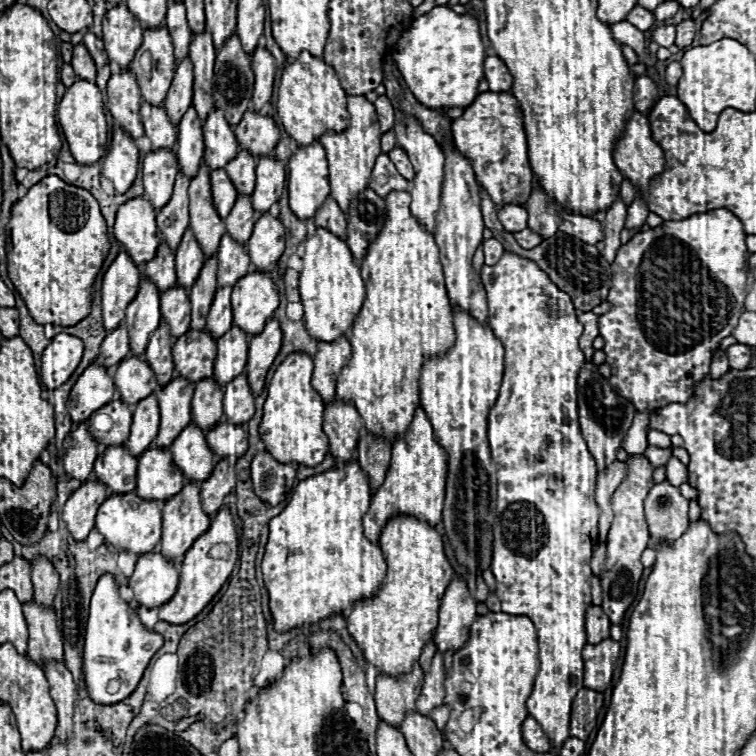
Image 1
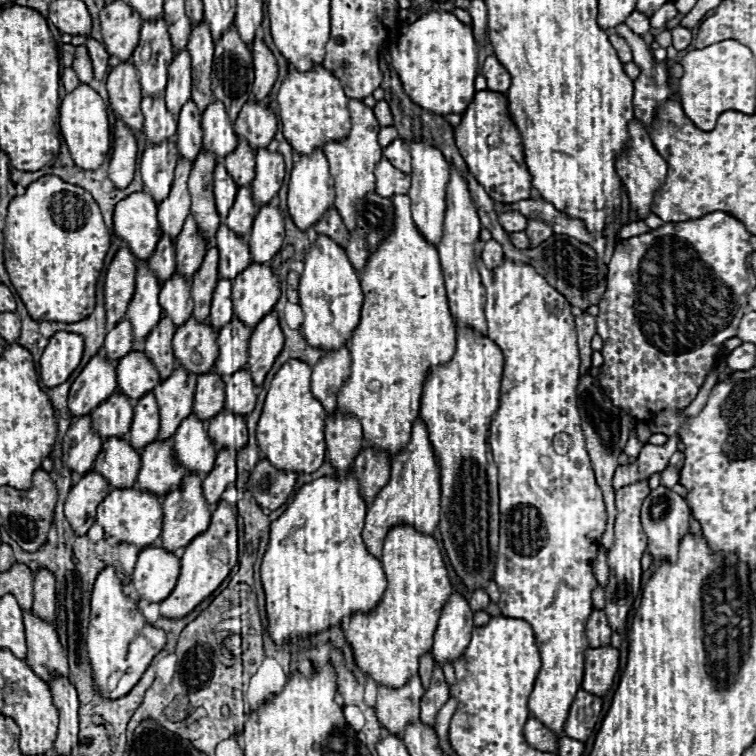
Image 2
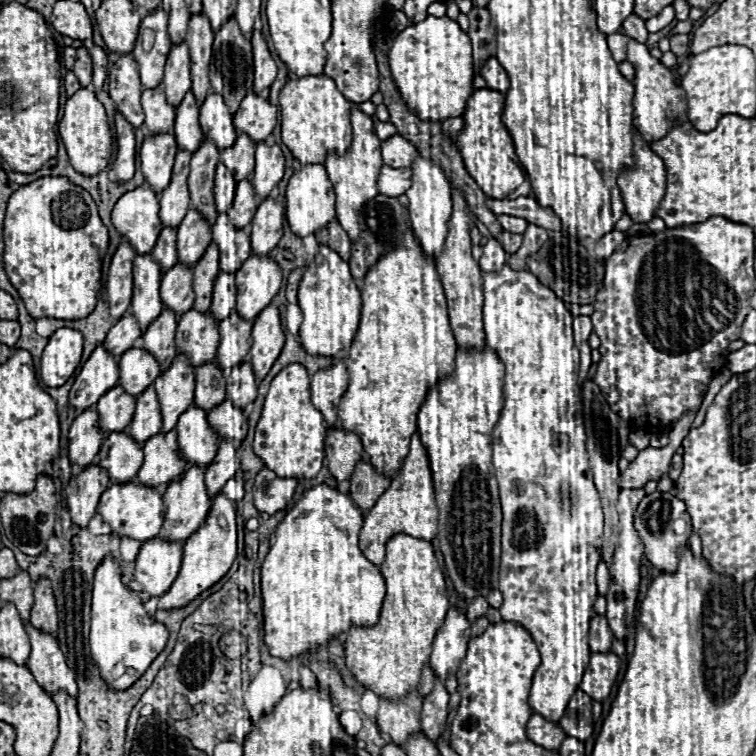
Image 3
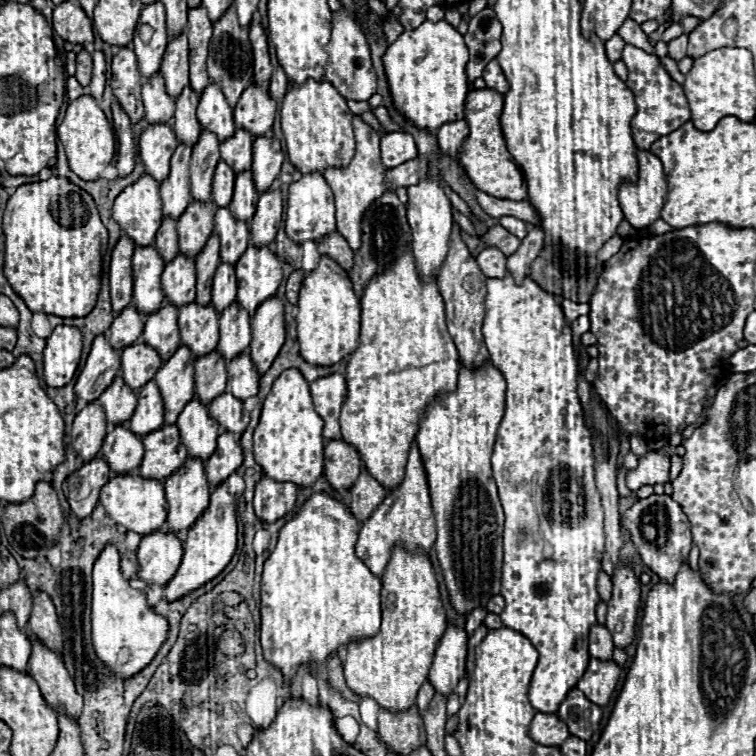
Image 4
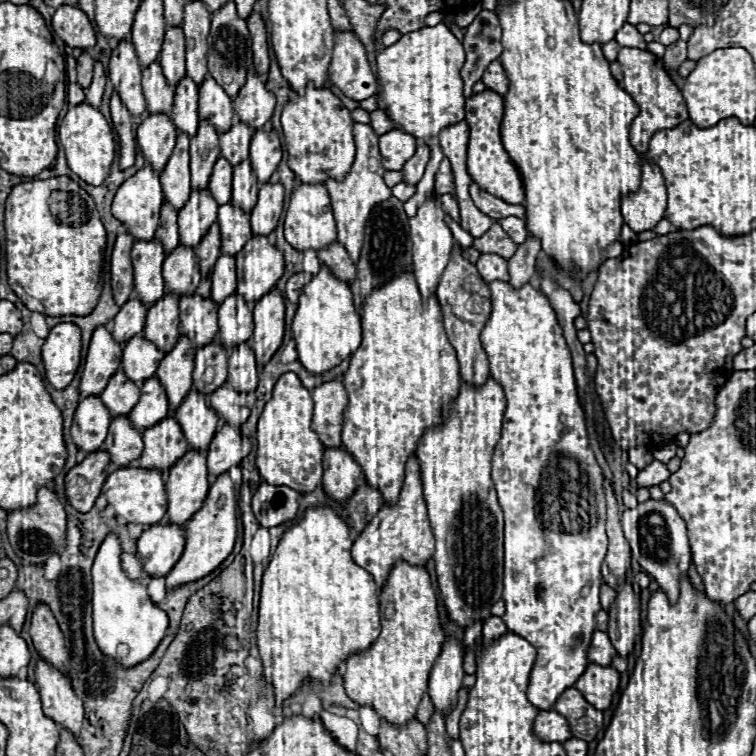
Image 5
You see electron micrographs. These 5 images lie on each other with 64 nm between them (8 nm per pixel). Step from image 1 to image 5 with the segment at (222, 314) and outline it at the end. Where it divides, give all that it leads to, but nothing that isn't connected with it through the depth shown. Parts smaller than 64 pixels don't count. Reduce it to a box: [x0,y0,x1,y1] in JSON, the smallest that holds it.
[212,256,236,304]

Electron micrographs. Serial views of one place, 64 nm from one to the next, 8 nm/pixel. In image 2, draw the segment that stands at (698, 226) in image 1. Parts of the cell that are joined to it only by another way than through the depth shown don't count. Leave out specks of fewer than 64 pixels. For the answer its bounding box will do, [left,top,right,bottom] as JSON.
[596,212,752,422]

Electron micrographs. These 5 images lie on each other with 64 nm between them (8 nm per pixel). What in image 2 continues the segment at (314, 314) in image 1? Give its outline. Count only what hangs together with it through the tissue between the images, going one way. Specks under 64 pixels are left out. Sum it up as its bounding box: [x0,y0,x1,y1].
[298,234,364,350]

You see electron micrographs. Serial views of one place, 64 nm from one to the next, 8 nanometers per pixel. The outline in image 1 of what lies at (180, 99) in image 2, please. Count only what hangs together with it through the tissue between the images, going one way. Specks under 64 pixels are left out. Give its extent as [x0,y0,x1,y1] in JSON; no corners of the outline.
[164,60,192,124]

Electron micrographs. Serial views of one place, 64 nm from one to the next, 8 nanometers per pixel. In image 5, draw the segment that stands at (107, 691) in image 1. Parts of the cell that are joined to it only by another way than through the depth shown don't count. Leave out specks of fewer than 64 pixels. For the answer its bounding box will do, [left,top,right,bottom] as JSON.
[92,534,168,668]

